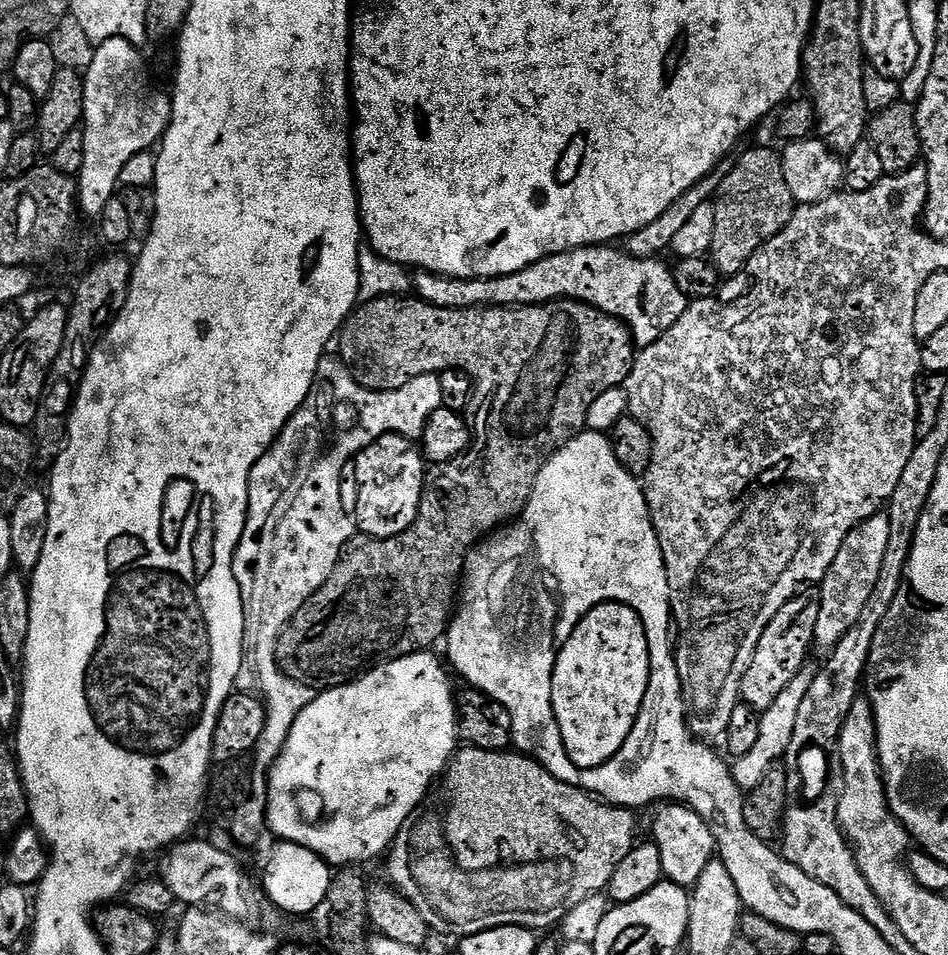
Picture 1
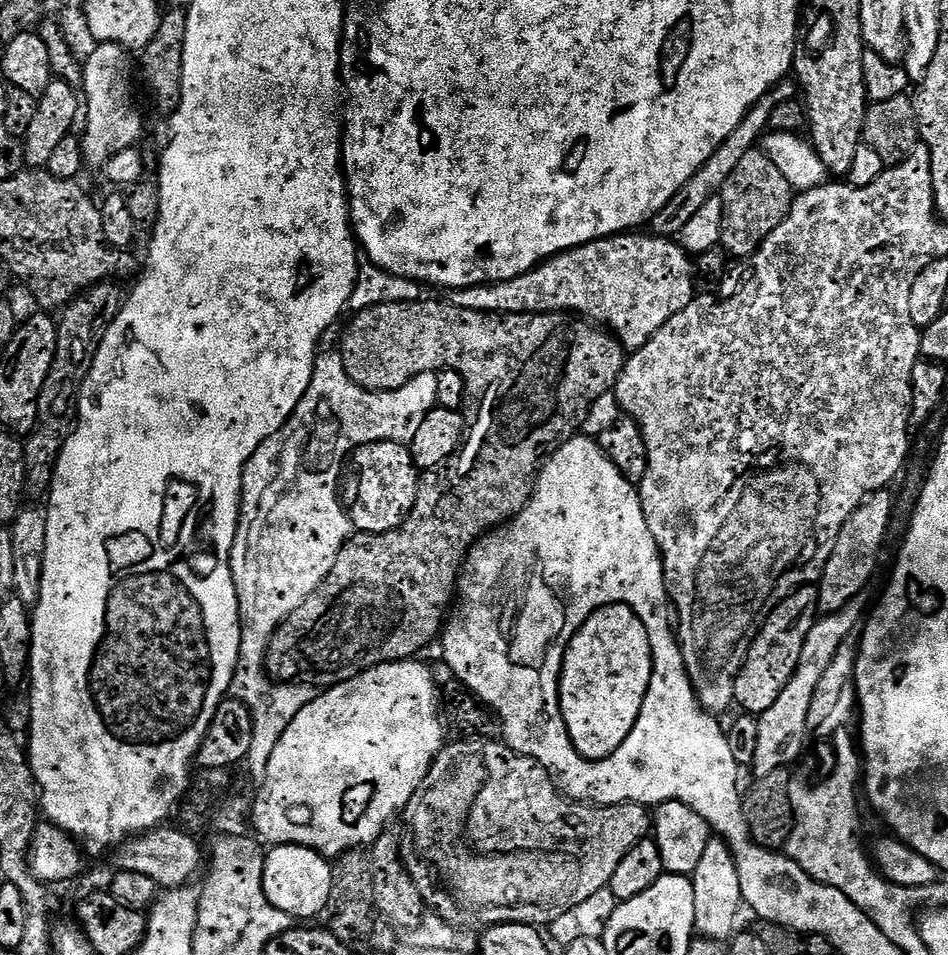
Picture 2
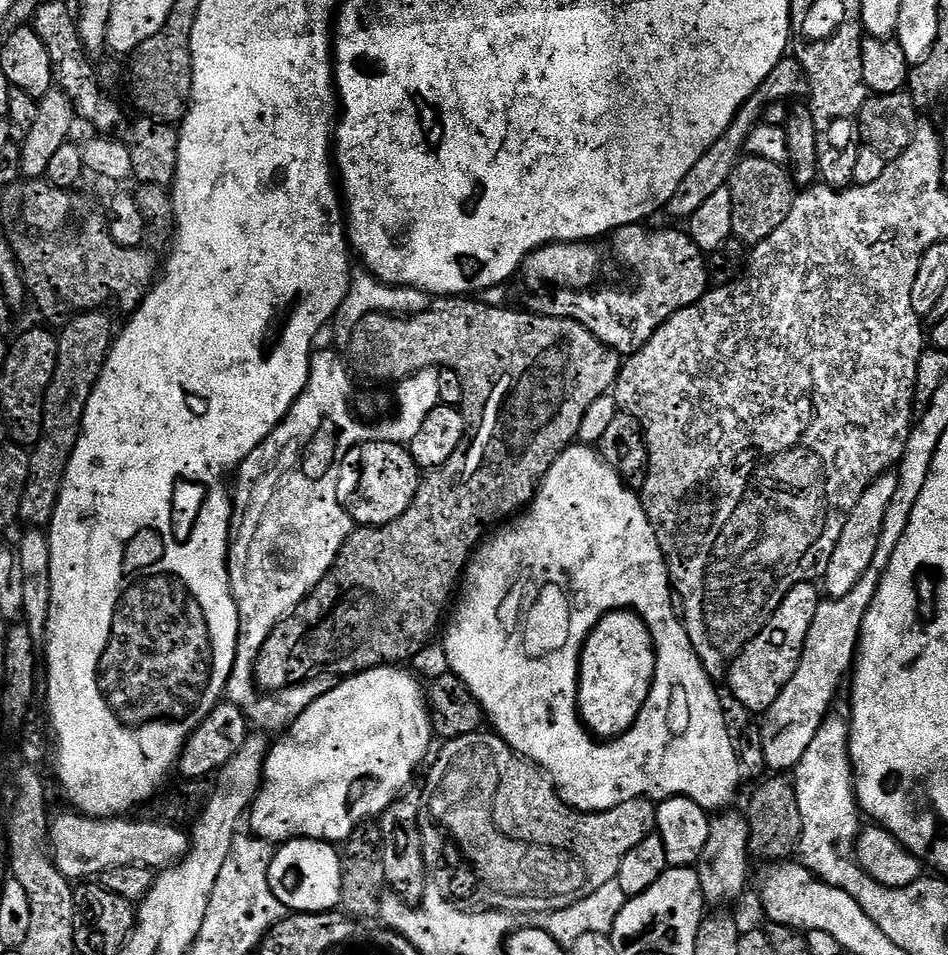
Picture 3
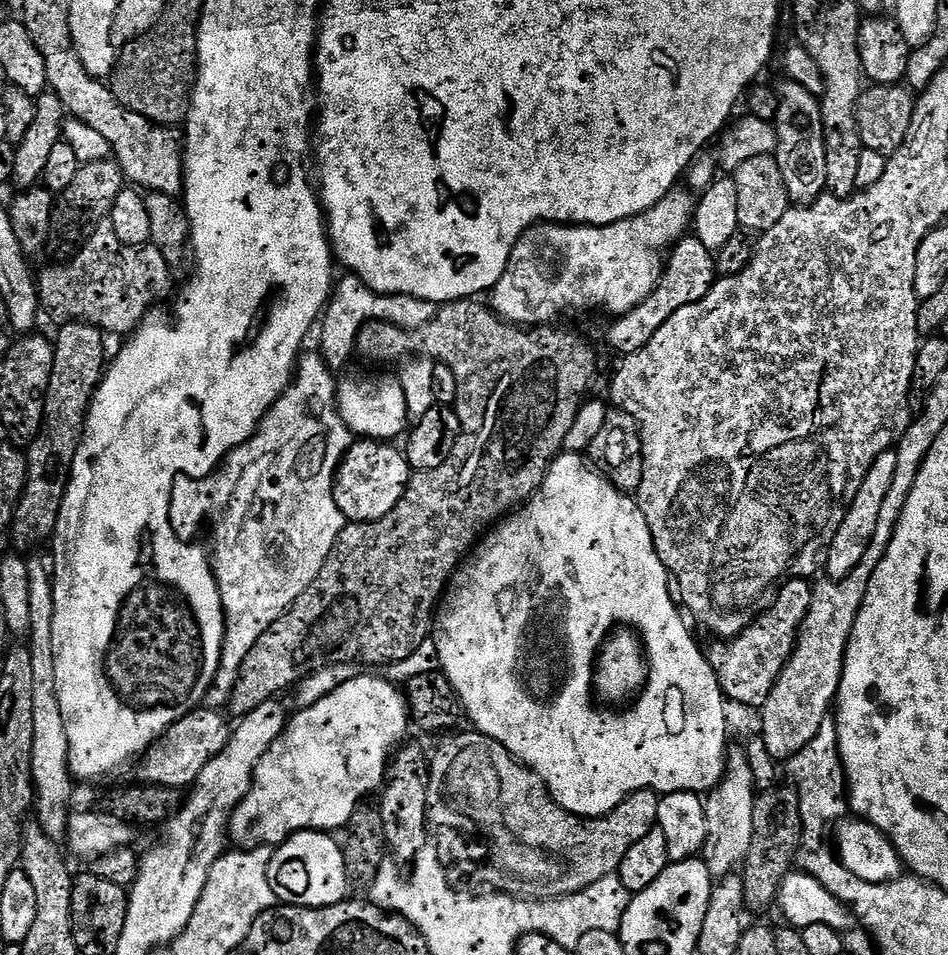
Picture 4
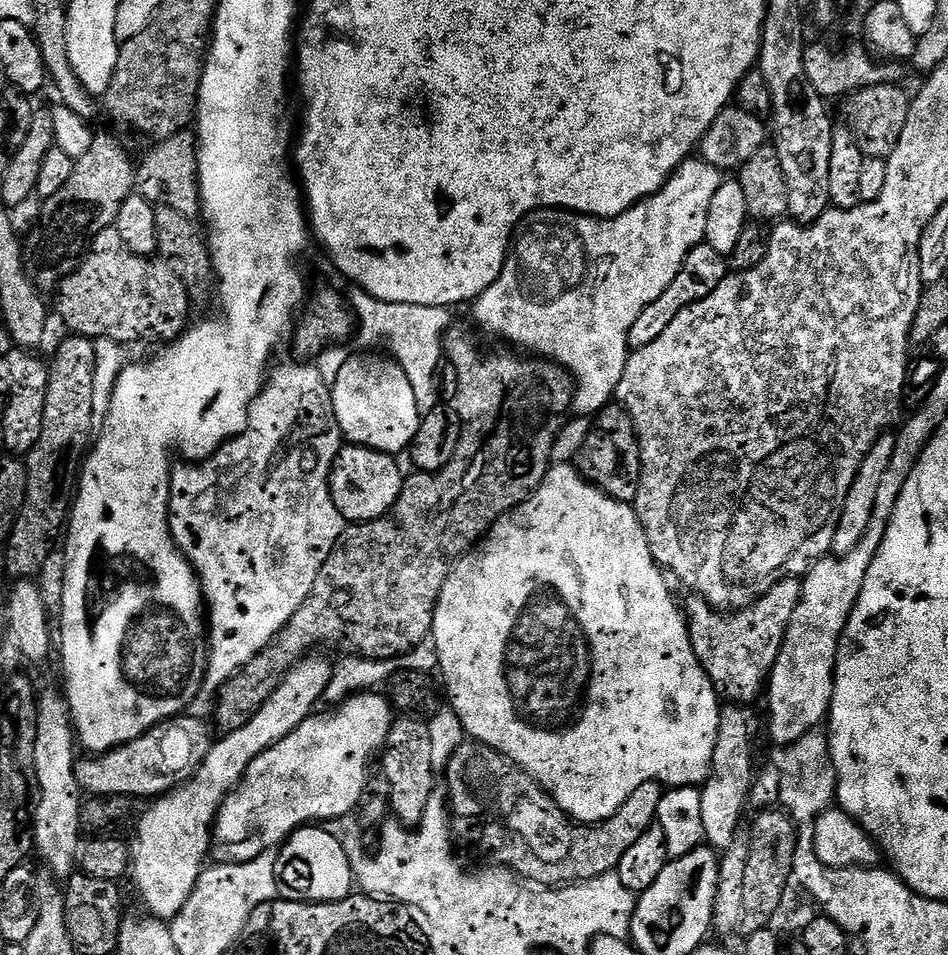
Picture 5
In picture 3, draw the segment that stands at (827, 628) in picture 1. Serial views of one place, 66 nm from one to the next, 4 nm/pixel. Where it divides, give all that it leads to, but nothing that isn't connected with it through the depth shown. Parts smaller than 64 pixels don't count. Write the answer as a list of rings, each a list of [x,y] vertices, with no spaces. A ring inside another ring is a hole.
[[[889,470],[865,490],[854,510],[850,510],[846,526],[842,526],[842,534],[834,546],[834,554],[830,554],[830,562],[822,577],[823,591],[831,599],[837,600],[848,594],[858,584],[858,578],[862,578],[862,574],[870,568],[870,562],[874,562],[874,550],[878,548],[882,522],[886,520],[886,509],[894,498],[894,490],[898,490],[898,478],[895,471]]]

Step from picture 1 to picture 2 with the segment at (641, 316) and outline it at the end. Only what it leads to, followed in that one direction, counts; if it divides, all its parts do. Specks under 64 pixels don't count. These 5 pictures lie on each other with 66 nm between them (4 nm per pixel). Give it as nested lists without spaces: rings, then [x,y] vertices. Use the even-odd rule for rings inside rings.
[[[621,234],[603,236],[601,240],[592,240],[568,252],[560,252],[536,265],[528,272],[509,280],[499,280],[496,284],[479,284],[469,288],[454,288],[447,293],[447,303],[462,310],[479,312],[501,312],[501,314],[522,314],[523,312],[567,312],[581,318],[587,318],[597,325],[606,326],[620,345],[629,353],[634,353],[674,314],[686,310],[690,302],[698,295],[698,281],[693,257],[675,239],[667,236],[647,234]]]

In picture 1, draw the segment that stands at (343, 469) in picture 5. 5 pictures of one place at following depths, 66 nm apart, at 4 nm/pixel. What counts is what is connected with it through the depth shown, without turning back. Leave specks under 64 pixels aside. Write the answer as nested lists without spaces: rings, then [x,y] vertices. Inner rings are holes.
[[[395,434],[390,436],[383,436],[382,438],[378,438],[375,442],[373,442],[370,446],[366,446],[361,452],[356,453],[354,457],[354,468],[356,464],[356,512],[354,508],[354,524],[357,529],[365,536],[375,536],[377,540],[385,540],[386,538],[390,538],[391,536],[397,536],[398,534],[402,534],[407,530],[410,525],[416,521],[416,515],[418,514],[418,510],[420,509],[420,499],[422,498],[422,494],[424,493],[424,485],[426,483],[426,471],[424,472],[424,467],[426,467],[426,461],[422,455],[421,449],[419,447],[416,448],[411,439],[407,436],[397,436]]]

